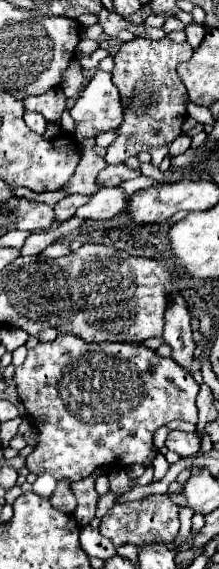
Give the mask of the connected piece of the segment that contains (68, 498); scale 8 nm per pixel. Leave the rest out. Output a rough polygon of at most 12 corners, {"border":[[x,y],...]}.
{"border":[[60,481],[50,502],[55,509],[72,514],[77,500],[69,481]]}

